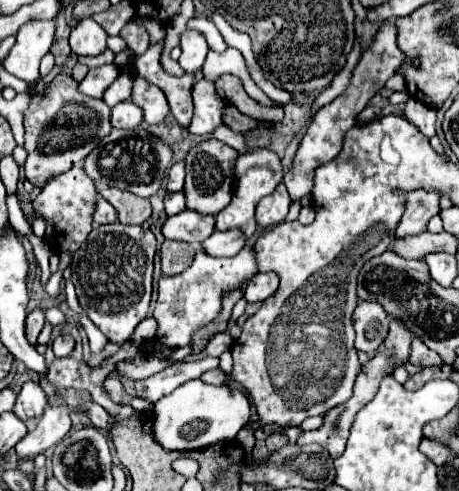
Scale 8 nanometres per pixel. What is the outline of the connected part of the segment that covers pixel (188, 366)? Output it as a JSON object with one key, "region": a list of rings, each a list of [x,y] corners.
{"region":[[[203,357],[197,361],[185,361],[179,365],[171,365],[171,367],[163,369],[161,373],[157,373],[155,377],[147,377],[147,379],[137,381],[135,383],[137,397],[143,397],[143,399],[155,403],[161,397],[169,395],[171,391],[175,391],[179,385],[183,385],[191,379],[199,379],[205,371],[217,369],[217,367],[219,367],[217,357]]]}

